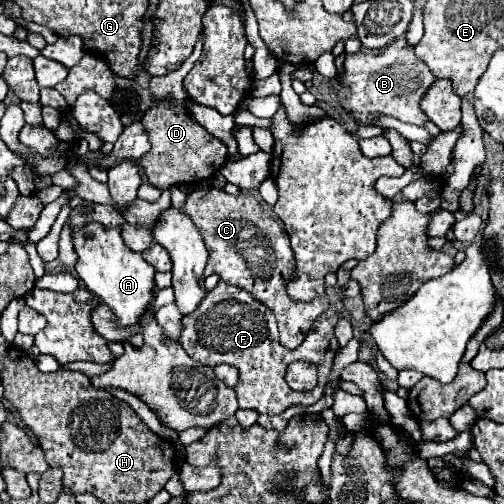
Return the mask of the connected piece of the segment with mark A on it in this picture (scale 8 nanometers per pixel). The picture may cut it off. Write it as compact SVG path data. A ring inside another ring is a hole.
M88 223L74 235L74 249L78 253L76 275L82 279L84 287L106 303L116 315L116 323L122 329L140 325L140 317L156 299L154 273L156 269L142 259L140 253L128 249L122 239L120 227L104 227L100 223Z

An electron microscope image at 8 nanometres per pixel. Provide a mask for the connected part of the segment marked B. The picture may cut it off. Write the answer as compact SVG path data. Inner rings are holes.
M396 39L392 41L392 45L386 45L382 51L384 53L378 55L356 53L352 57L345 58L343 71L336 76L338 83L332 87L339 103L349 114L356 117L360 125L366 125L366 119L376 113L392 115L406 123L424 125L428 117L420 111L418 103L436 77L422 61L416 59L406 39Z

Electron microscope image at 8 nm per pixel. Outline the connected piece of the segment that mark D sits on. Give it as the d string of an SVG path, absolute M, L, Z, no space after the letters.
M200 35L200 41L196 43L192 55L180 65L180 69L164 75L164 77L150 79L150 93L156 103L148 107L148 111L142 115L140 121L148 133L152 147L148 153L144 153L144 157L140 157L138 165L144 173L144 177L152 185L156 185L160 191L164 191L172 185L208 179L216 171L220 171L222 165L226 163L226 145L218 137L210 135L186 109L186 105L192 103L192 99L188 97L188 93L182 85L182 79L198 61L201 53L202 35Z

